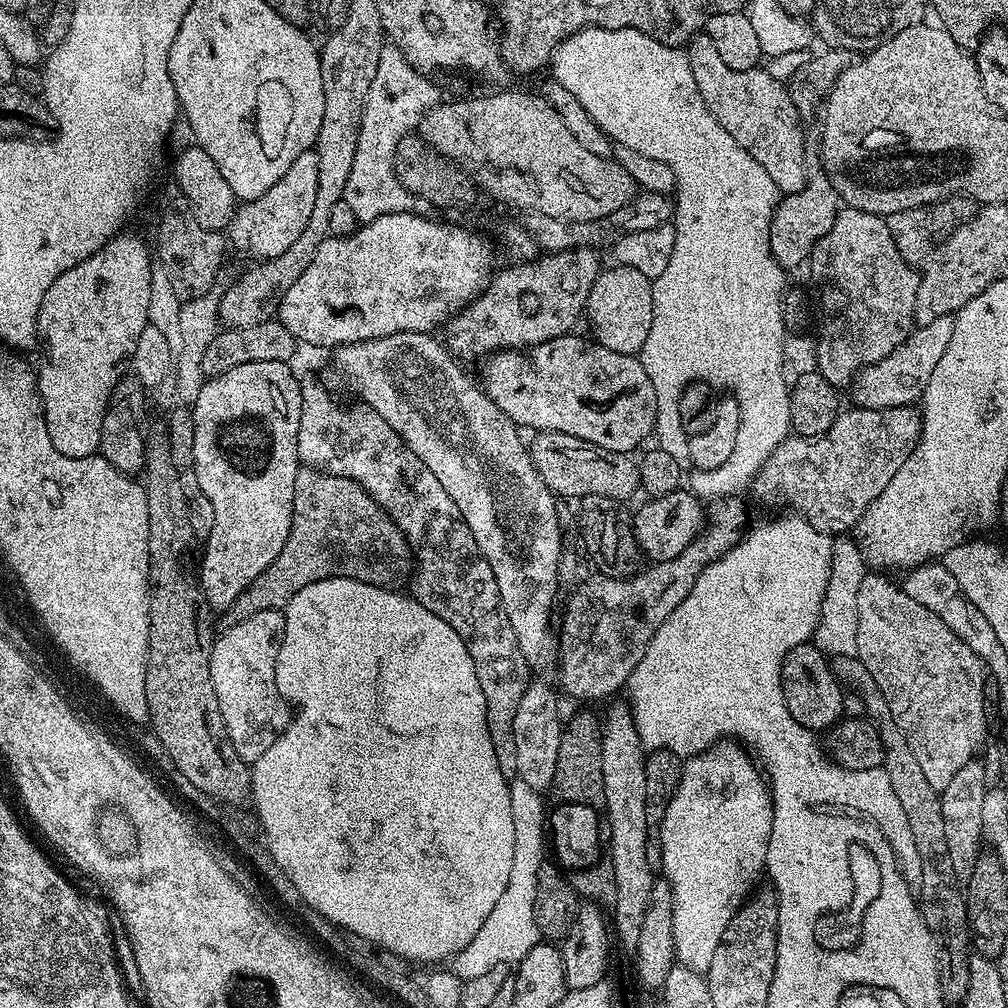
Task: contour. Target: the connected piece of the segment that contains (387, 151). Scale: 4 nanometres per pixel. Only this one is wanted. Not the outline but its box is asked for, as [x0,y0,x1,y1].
[344,43,441,224]

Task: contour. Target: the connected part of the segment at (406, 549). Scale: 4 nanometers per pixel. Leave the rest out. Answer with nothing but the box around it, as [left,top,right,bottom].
[222,466,414,626]

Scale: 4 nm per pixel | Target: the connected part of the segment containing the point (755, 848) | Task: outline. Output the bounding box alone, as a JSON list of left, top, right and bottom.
[660,742,772,974]

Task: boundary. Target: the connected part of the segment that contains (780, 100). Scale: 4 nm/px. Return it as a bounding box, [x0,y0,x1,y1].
[686,34,806,193]

